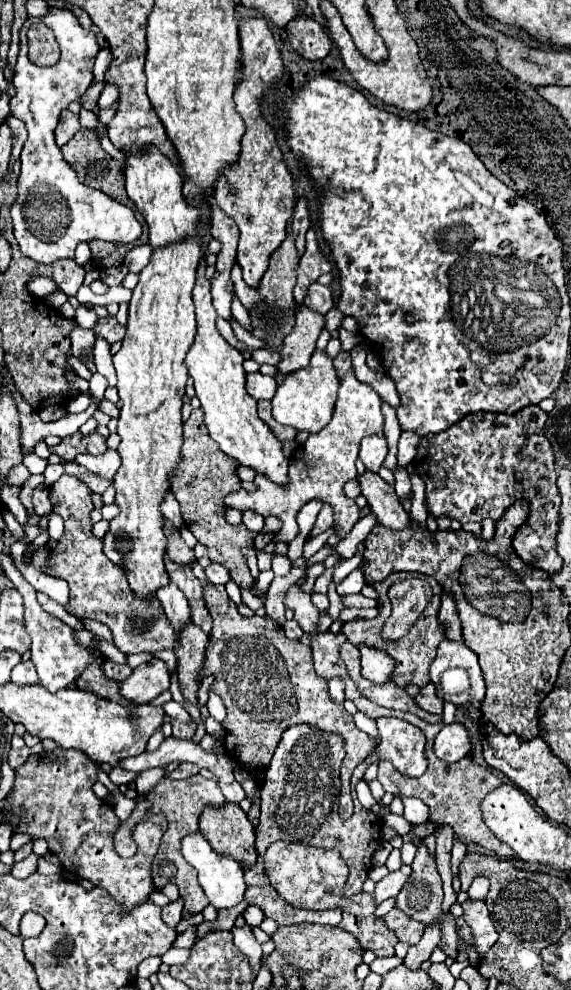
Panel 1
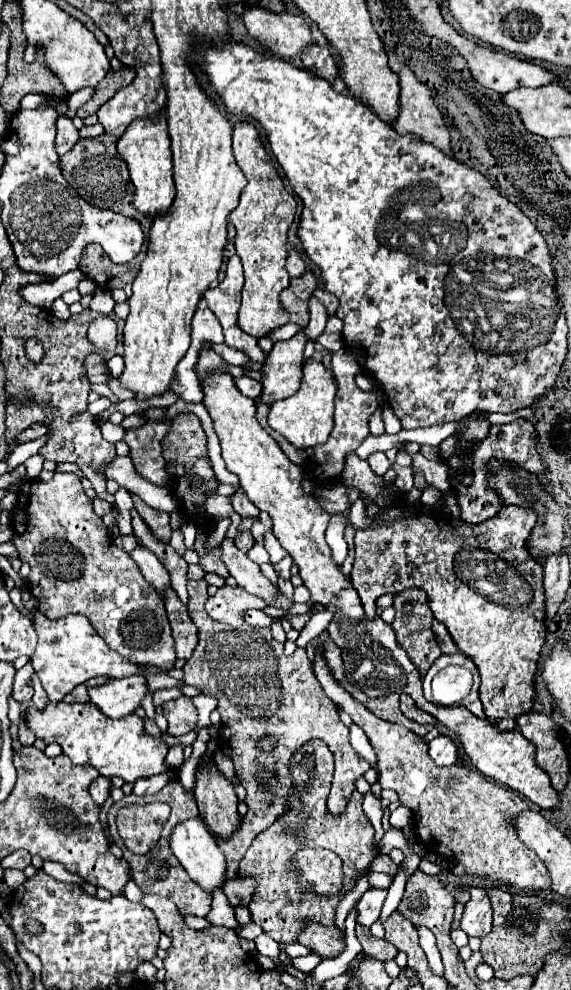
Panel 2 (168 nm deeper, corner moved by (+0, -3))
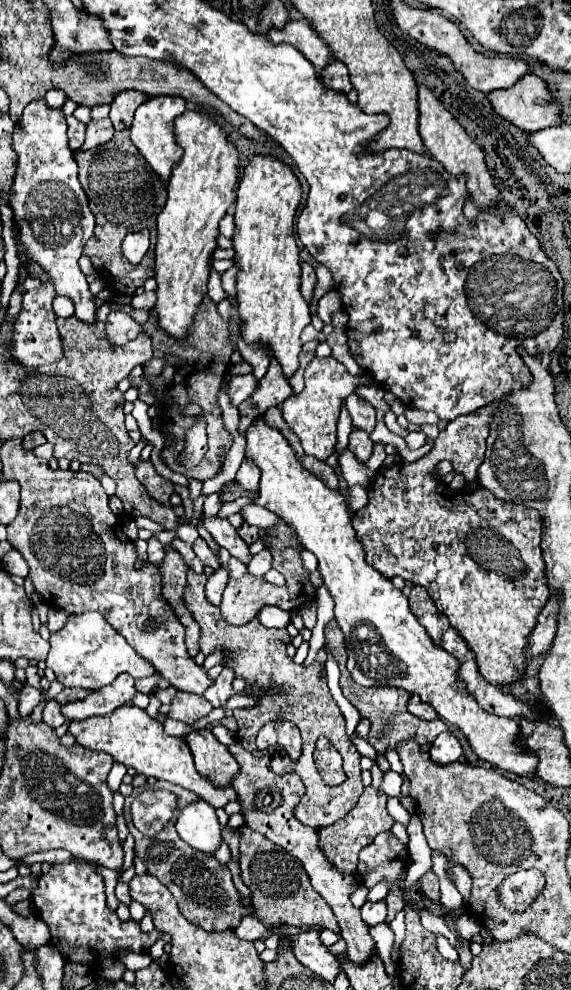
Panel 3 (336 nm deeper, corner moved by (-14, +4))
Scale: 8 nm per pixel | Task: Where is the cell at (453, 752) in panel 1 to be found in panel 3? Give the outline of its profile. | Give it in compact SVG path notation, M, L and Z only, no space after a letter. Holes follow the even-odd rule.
M446 732L446 734L440 734L432 742L428 754L430 754L432 762L446 766L446 764L452 764L452 762L456 762L456 760L462 758L462 746L456 740L456 736L452 736L450 732Z

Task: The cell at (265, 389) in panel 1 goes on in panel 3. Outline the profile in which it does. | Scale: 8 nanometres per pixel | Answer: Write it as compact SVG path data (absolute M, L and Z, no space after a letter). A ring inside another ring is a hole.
M252 374L246 376L236 376L228 382L228 396L230 396L230 404L232 406L240 406L256 388L258 380Z

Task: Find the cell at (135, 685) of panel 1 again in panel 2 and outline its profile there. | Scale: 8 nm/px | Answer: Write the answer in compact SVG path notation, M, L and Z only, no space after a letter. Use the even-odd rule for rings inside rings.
M130 675L122 679L110 679L102 687L88 689L88 693L90 701L106 717L126 717L142 705L142 699L150 693L150 689L146 689L144 675Z

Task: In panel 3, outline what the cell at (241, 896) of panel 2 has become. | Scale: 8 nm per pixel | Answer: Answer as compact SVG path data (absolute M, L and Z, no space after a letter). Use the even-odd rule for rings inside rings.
M244 826L240 830L240 854L242 882L252 892L252 904L256 908L256 916L260 922L272 928L280 924L320 924L334 932L340 930L330 906L312 888L306 870L282 846L276 846L274 842L264 838L264 834Z

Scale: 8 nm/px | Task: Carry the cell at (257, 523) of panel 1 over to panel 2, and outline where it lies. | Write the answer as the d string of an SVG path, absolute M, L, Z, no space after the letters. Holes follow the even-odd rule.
M238 491L238 493L232 495L232 505L234 505L234 511L240 517L252 517L252 519L256 519L258 513L260 513L258 507L254 507L254 503L248 501L248 497L242 491Z

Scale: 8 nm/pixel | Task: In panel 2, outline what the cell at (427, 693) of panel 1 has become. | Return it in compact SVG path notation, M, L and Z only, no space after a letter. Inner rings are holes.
M400 695L400 709L402 709L402 713L404 713L408 719L414 719L414 721L418 721L418 723L432 723L432 725L438 723L438 721L434 721L434 719L430 717L430 713L418 709L418 705L414 705L414 701L412 701L408 695Z

